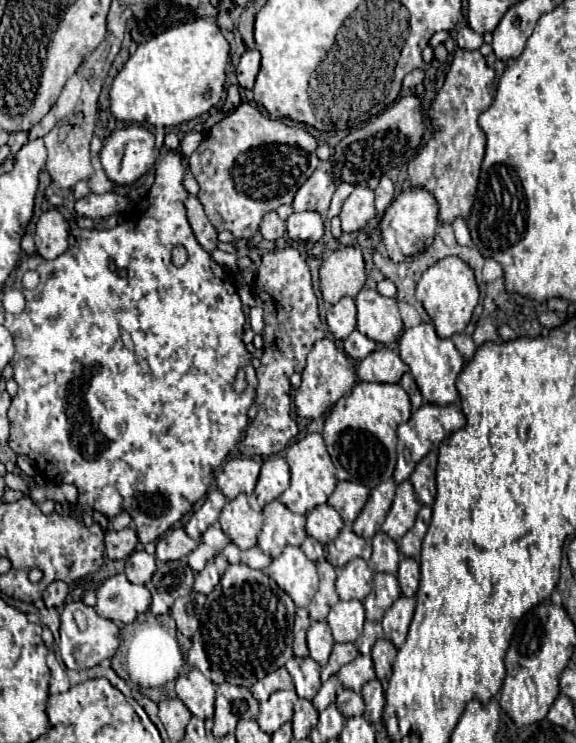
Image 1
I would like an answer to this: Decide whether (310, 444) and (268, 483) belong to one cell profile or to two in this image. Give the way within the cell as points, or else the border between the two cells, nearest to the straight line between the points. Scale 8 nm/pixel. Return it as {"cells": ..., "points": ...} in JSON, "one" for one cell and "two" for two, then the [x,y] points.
{"cells":"two","points":[[279,500],[279,497],[281,497],[281,495],[290,487],[290,469],[288,468],[287,462],[285,461],[283,455]]}

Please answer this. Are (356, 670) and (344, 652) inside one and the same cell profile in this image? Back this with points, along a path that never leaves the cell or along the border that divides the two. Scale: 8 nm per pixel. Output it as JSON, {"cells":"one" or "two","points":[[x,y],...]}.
{"cells":"two","points":[[336,675],[343,668],[343,665],[351,663],[351,661],[354,661],[360,654]]}

